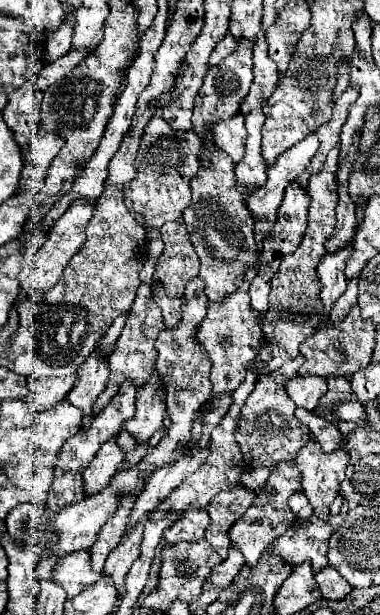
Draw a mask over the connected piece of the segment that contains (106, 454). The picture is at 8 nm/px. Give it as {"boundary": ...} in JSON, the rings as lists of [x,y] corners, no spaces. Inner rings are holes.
{"boundary":[[[116,438],[108,440],[96,454],[96,458],[90,462],[90,466],[84,470],[82,478],[84,478],[84,496],[92,496],[98,494],[100,490],[108,488],[114,472],[120,468],[120,464],[124,462],[124,454],[122,450],[118,450],[116,446]]]}

